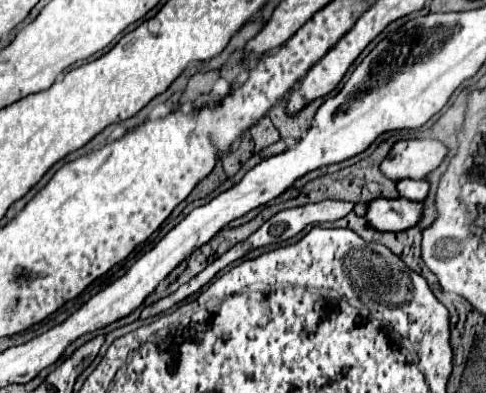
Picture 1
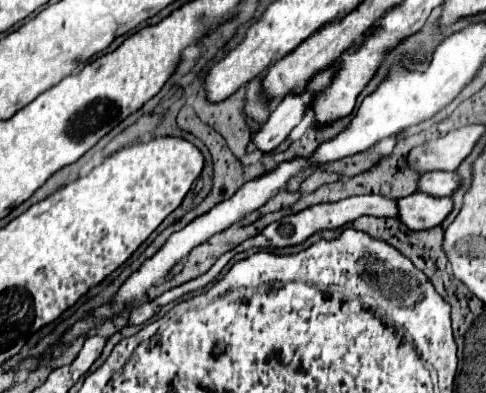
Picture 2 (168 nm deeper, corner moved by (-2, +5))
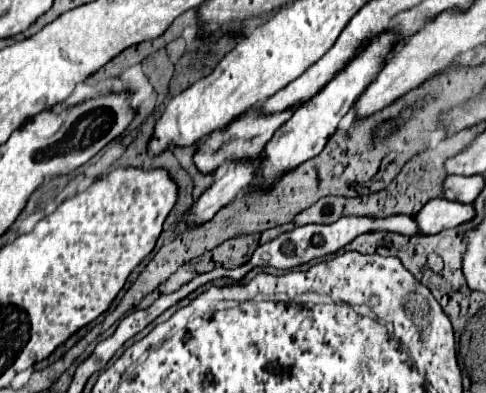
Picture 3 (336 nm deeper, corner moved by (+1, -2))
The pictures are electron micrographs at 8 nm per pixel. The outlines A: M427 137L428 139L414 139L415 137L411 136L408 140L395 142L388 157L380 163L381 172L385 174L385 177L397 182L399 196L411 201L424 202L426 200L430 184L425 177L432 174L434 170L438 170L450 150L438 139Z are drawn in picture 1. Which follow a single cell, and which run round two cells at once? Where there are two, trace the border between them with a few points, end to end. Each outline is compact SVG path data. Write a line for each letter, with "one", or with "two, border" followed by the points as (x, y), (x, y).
A: two, border (424, 179), (403, 178), (397, 182)

